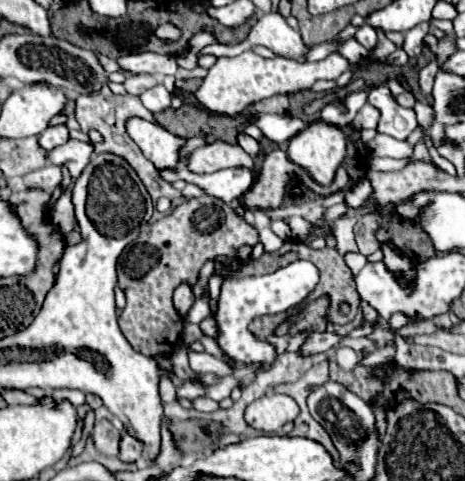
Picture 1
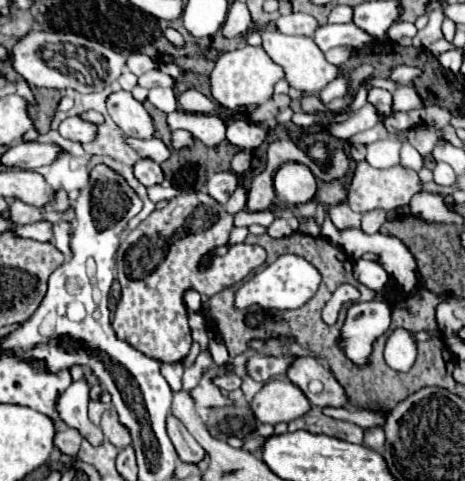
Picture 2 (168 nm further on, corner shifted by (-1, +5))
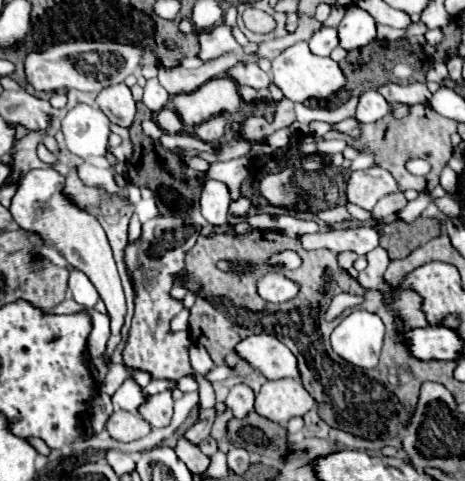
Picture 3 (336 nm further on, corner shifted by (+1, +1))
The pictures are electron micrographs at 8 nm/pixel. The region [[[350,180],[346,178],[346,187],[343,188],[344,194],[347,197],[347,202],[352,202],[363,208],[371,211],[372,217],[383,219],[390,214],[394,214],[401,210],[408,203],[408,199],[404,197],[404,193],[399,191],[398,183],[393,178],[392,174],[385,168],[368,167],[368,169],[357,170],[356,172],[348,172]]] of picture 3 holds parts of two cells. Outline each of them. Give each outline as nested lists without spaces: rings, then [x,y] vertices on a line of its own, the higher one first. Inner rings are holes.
[[[368,167],[348,172],[347,175],[350,176],[350,180],[346,178],[347,184],[343,188],[347,202],[352,202],[367,211],[372,211],[380,198],[399,192],[396,179],[385,168]]]
[[[402,191],[387,194],[387,196],[380,198],[376,206],[372,209],[372,217],[374,219],[383,219],[404,208],[408,202],[408,199],[404,197],[404,193]]]

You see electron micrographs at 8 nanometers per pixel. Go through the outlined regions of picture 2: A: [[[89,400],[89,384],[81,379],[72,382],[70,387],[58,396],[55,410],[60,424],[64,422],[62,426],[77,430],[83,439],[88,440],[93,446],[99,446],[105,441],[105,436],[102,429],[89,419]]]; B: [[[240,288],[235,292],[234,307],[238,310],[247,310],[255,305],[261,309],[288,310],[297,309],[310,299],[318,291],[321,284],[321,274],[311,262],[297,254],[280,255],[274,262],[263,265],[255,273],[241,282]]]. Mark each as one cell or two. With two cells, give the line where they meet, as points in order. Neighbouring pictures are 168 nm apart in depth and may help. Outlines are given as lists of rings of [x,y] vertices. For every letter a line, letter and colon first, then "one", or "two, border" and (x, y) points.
A: one
B: one

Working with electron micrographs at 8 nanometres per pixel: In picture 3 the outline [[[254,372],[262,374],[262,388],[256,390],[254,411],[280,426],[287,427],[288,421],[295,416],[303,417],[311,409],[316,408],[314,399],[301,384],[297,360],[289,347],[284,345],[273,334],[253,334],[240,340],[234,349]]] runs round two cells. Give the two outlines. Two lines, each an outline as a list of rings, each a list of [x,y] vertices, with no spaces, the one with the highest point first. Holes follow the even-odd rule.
[[[253,334],[240,340],[234,349],[239,358],[242,358],[254,372],[262,374],[262,380],[278,380],[280,378],[297,378],[300,379],[297,368],[297,360],[292,354],[289,347],[284,345],[279,338],[273,334]]]
[[[280,378],[262,380],[262,388],[256,390],[254,411],[280,426],[287,427],[295,416],[303,417],[316,408],[314,399],[304,389],[300,379]]]

